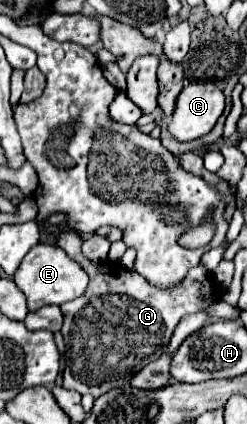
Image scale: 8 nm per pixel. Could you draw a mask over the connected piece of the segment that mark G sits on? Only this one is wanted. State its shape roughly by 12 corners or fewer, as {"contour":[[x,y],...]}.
{"contour":[[54,243],[90,275],[60,305],[62,385],[100,397],[162,355],[218,299],[202,265],[158,289]]}

